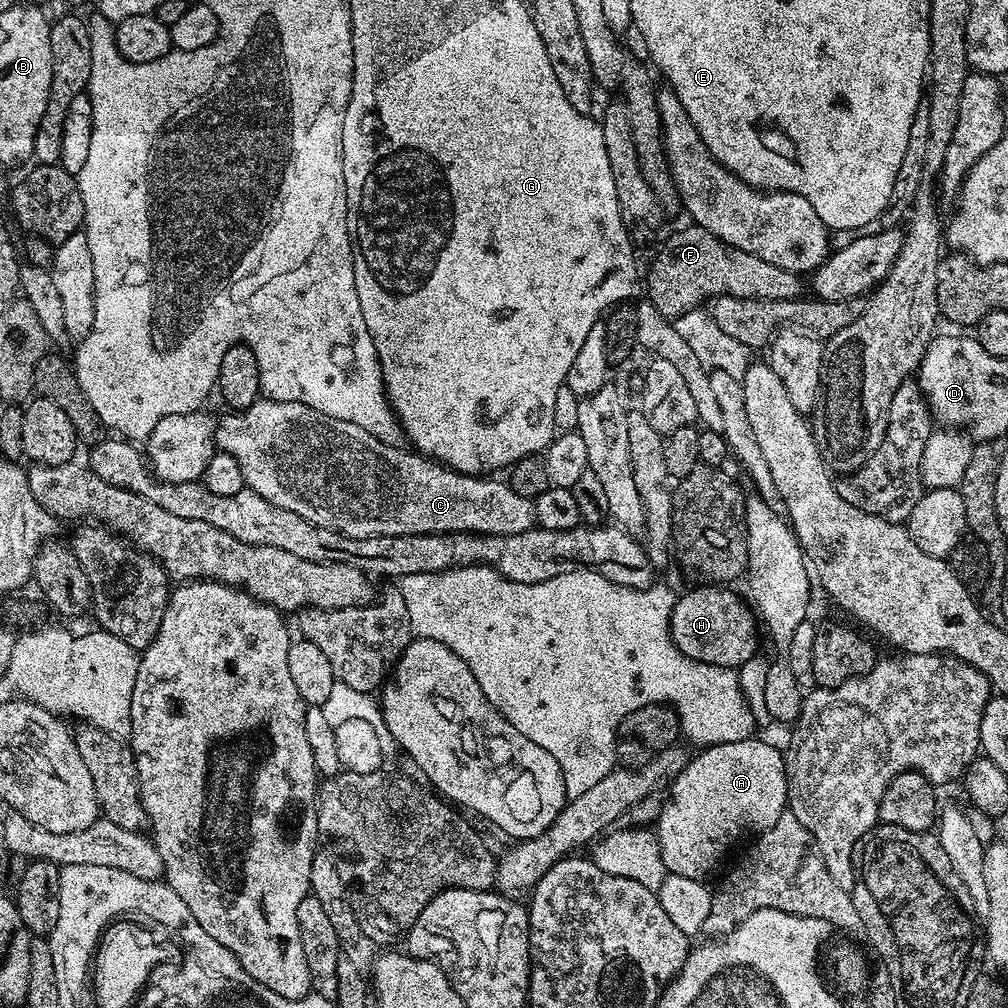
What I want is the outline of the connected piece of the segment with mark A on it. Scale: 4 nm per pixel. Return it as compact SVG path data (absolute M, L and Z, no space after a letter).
M760 738L709 744L696 753L697 756L692 756L671 781L672 789L668 792L668 800L666 796L663 801L654 831L660 842L662 862L669 873L682 874L682 878L704 880L719 866L720 859L731 850L732 843L747 828L769 828L785 811L789 773L786 771L785 757Z

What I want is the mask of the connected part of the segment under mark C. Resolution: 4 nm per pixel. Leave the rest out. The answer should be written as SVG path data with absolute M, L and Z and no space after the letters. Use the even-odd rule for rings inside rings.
M261 398L243 414L227 415L215 425L214 444L242 466L247 487L312 524L332 528L355 540L374 536L421 536L435 532L509 536L522 534L536 524L535 503L522 498L522 494L514 494L503 479L466 476L415 450L399 452L395 443L380 443L379 438L362 430L362 426L342 418L330 418L305 404Z

